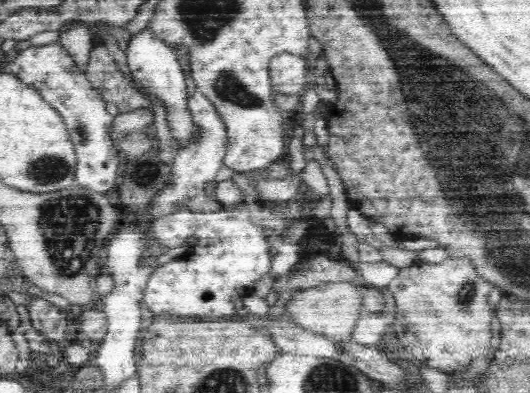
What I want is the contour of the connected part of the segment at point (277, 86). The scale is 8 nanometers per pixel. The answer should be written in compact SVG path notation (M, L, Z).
M280 51L270 58L271 91L301 95L309 85L305 54Z

